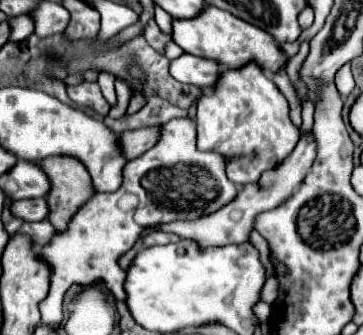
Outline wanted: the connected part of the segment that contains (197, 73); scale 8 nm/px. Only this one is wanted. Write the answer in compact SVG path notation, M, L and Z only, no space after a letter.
M185 53L179 59L171 61L171 75L181 83L197 87L215 87L221 75L221 67L213 59L193 57Z

